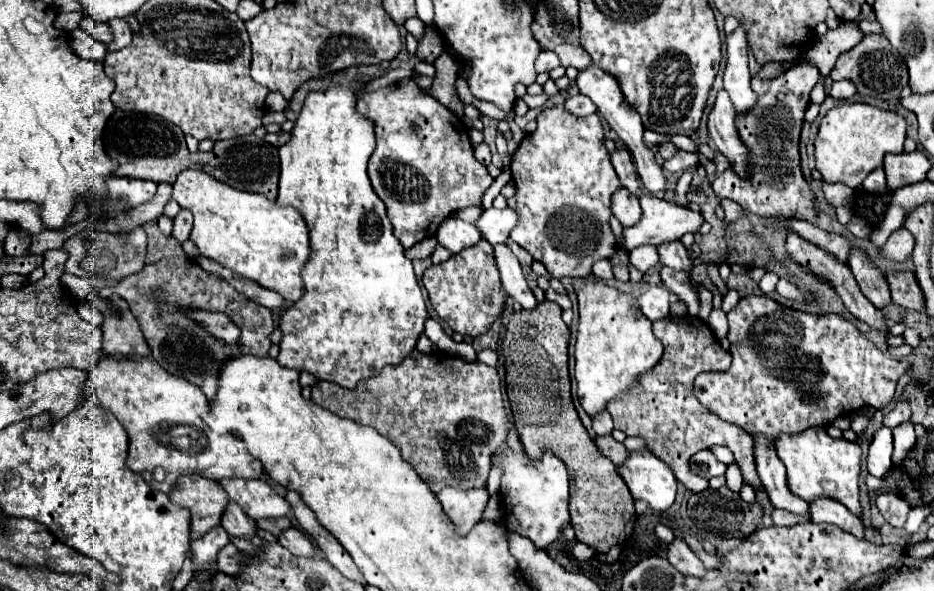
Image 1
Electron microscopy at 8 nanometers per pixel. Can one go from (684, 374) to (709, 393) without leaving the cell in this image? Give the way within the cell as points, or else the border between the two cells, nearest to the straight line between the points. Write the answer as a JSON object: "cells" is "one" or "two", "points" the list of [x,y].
{"cells":"two","points":[[730,351],[732,363],[729,369],[727,371],[699,374],[694,382],[694,394],[719,419],[728,421],[733,425],[738,425],[754,438]]}

